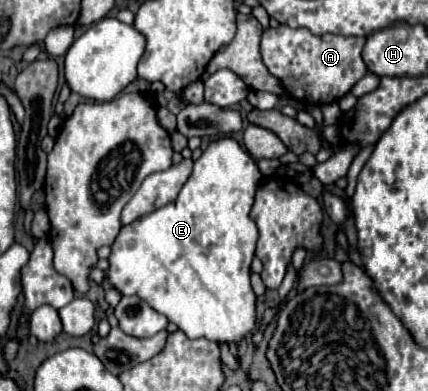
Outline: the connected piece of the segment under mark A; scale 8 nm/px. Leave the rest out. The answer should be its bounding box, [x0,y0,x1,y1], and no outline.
[261,28,367,104]

